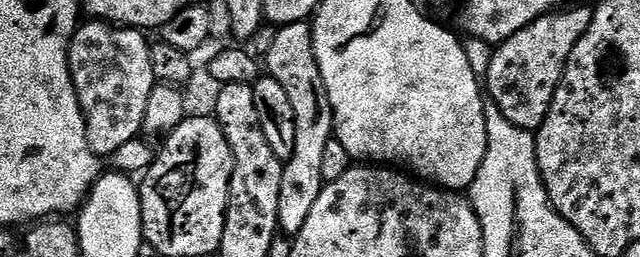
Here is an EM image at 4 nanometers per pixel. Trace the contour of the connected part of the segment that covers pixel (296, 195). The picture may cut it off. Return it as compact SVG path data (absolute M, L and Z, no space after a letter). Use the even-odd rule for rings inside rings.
M305 22L278 27L275 42L265 55L263 64L268 75L273 76L279 86L283 86L287 98L291 98L291 107L295 109L295 154L284 161L277 227L286 237L296 238L326 185L323 178L323 153L327 151L327 142L335 136L327 86L323 82L323 74L319 74L319 62L315 62L312 27Z

